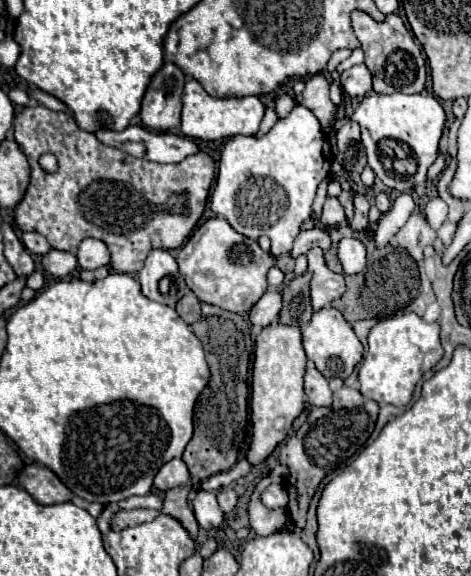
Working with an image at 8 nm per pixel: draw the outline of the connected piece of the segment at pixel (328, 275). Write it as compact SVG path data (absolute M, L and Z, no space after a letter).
M312 248L306 256L308 256L308 270L312 272L312 308L320 310L328 306L332 300L342 298L346 290L344 276L328 270L324 262L324 252L320 248Z

